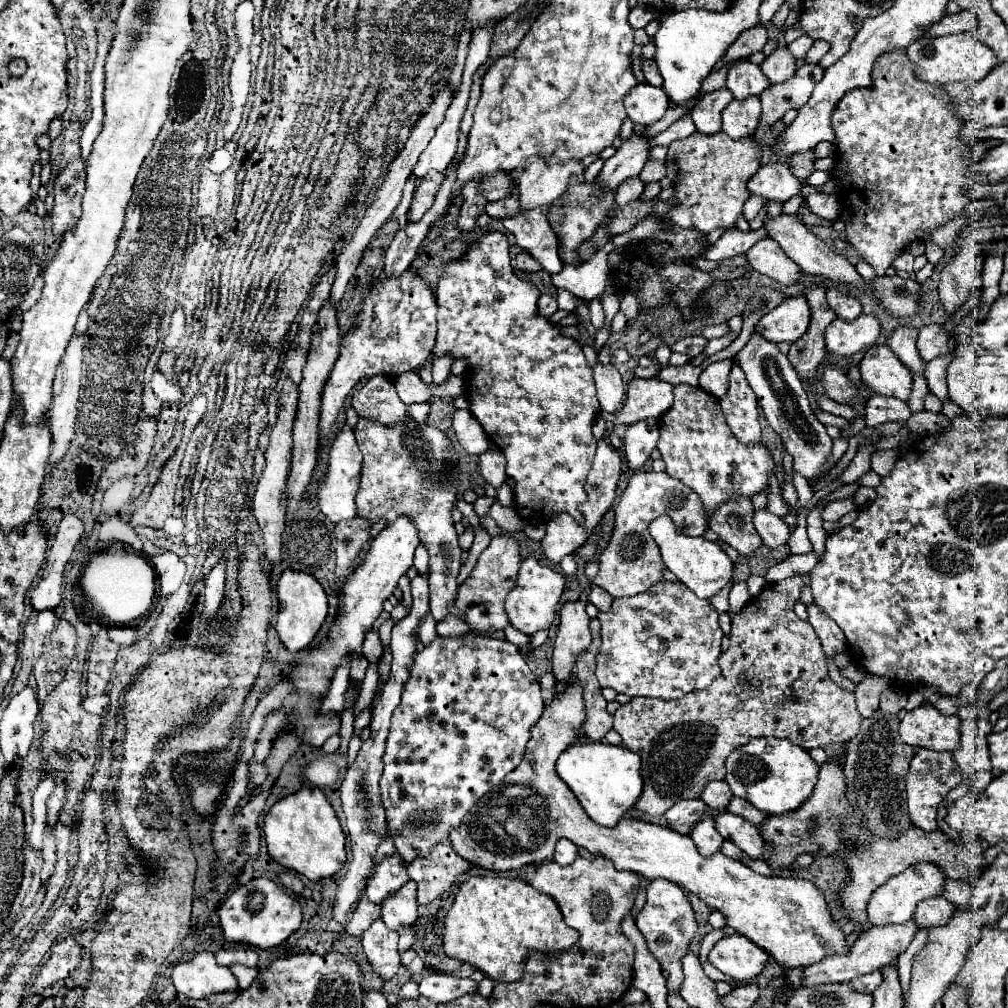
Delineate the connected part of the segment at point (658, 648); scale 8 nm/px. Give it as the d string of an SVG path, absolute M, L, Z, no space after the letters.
M659 580L649 590L629 596L615 598L609 612L599 612L601 622L601 648L597 654L595 676L601 686L609 686L619 694L627 696L651 696L661 700L675 700L687 692L707 688L719 670L717 658L721 654L721 626L719 614L709 600L697 598L685 584Z

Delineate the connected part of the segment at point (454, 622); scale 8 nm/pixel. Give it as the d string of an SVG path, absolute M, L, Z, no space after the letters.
M451 614L451 618L445 618L445 620L437 622L437 634L439 636L449 638L449 636L463 636L467 632L471 632L469 626L467 626L467 622L463 622L461 618L457 618L453 614Z

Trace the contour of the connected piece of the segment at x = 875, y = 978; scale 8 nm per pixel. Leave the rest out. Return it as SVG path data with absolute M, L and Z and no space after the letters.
M881 972L857 976L857 978L851 980L851 988L857 990L857 992L865 992L865 994L873 994L879 984L881 984Z

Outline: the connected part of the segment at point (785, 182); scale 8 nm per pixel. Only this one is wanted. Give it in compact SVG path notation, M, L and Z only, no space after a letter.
M775 162L775 164L763 164L759 170L749 178L747 188L751 194L763 196L767 200L779 200L787 202L791 196L799 194L803 186L821 186L829 180L829 174L815 170L807 180L801 180L793 176L791 168L787 164Z

